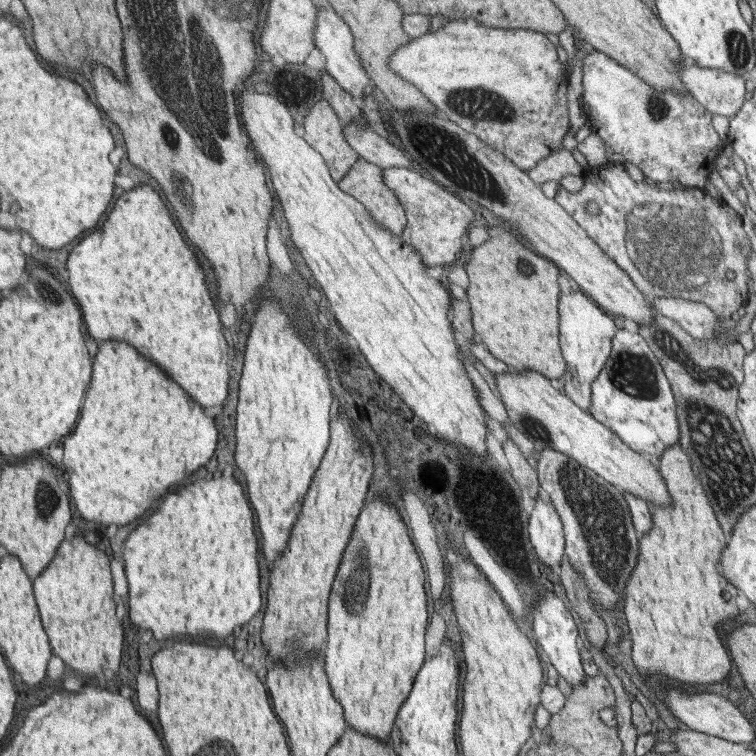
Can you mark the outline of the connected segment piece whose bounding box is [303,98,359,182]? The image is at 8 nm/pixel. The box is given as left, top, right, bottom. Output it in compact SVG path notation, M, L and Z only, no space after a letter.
M326 99L317 102L303 119L305 140L325 158L333 179L340 182L359 159L344 139L344 123Z

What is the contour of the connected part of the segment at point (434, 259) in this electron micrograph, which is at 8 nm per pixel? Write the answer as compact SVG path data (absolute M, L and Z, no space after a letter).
M392 167L383 170L386 185L396 193L408 217L408 226L401 236L422 255L422 261L430 267L452 265L462 250L462 236L466 236L474 210L450 192L444 192L432 179L425 178L417 170Z

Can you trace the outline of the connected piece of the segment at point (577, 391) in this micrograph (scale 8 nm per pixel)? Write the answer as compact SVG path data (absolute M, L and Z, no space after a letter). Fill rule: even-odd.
M573 291L560 296L559 338L566 361L562 380L564 394L581 409L588 410L592 404L591 386L600 374L611 353L611 341L618 328L613 316L606 313L584 291Z

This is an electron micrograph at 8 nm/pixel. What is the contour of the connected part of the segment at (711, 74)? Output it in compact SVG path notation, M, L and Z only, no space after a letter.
M680 60L678 73L689 94L704 110L720 116L732 117L746 100L743 76L720 69L700 68L694 60Z

